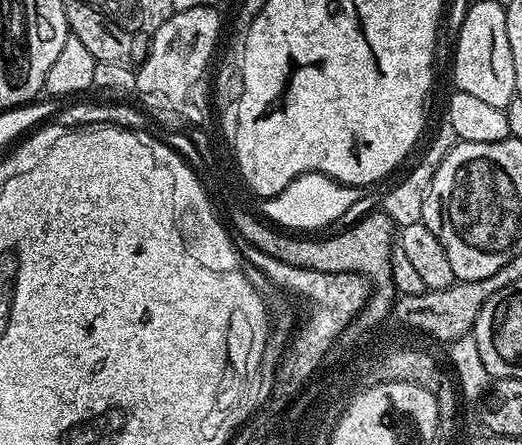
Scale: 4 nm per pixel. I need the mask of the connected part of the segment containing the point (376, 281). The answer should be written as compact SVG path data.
M243 209L243 219L238 219L233 223L234 230L243 227L243 232L254 240L254 244L264 253L269 253L278 261L283 261L287 265L304 267L305 269L324 270L325 273L353 273L361 274L371 285L371 295L367 304L356 314L354 322L348 325L343 331L343 343L355 343L363 331L367 332L367 327L380 330L382 323L386 321L394 312L397 292L393 285L393 265L391 264L391 248L397 243L397 228L394 221L387 214L378 209L373 219L361 223L355 227L355 231L348 231L343 235L343 239L331 239L331 243L317 243L311 240L309 243L291 243L291 233L287 233L284 239L279 239L282 230L275 235L271 235L274 226L270 226L268 231L263 231L261 218L258 223L251 223L247 216L250 210Z

